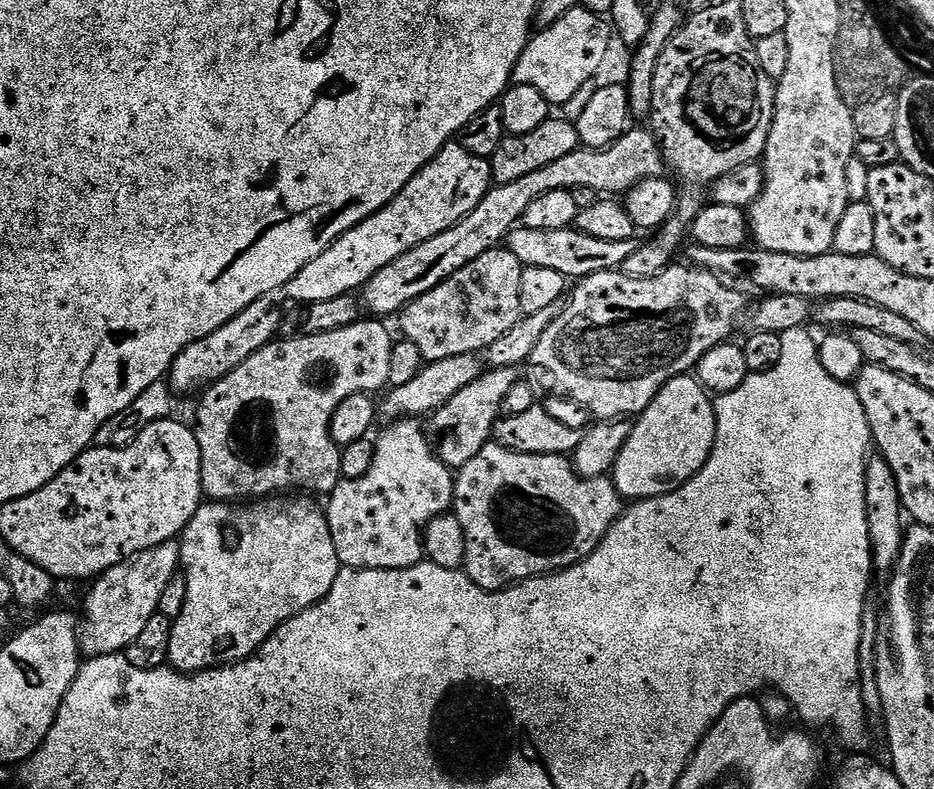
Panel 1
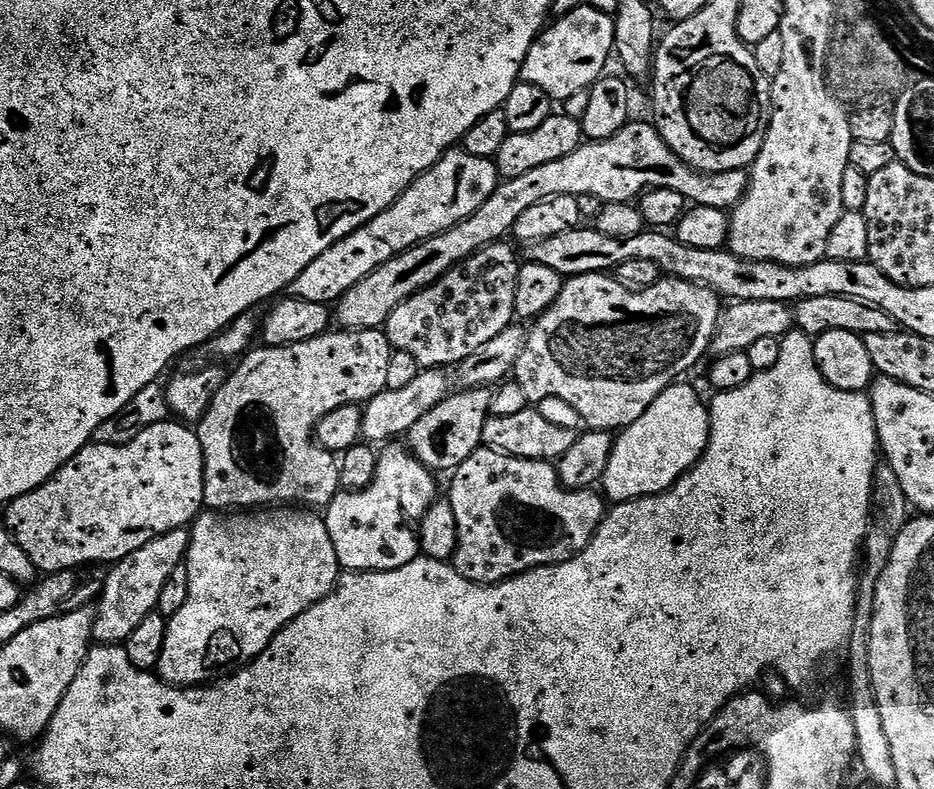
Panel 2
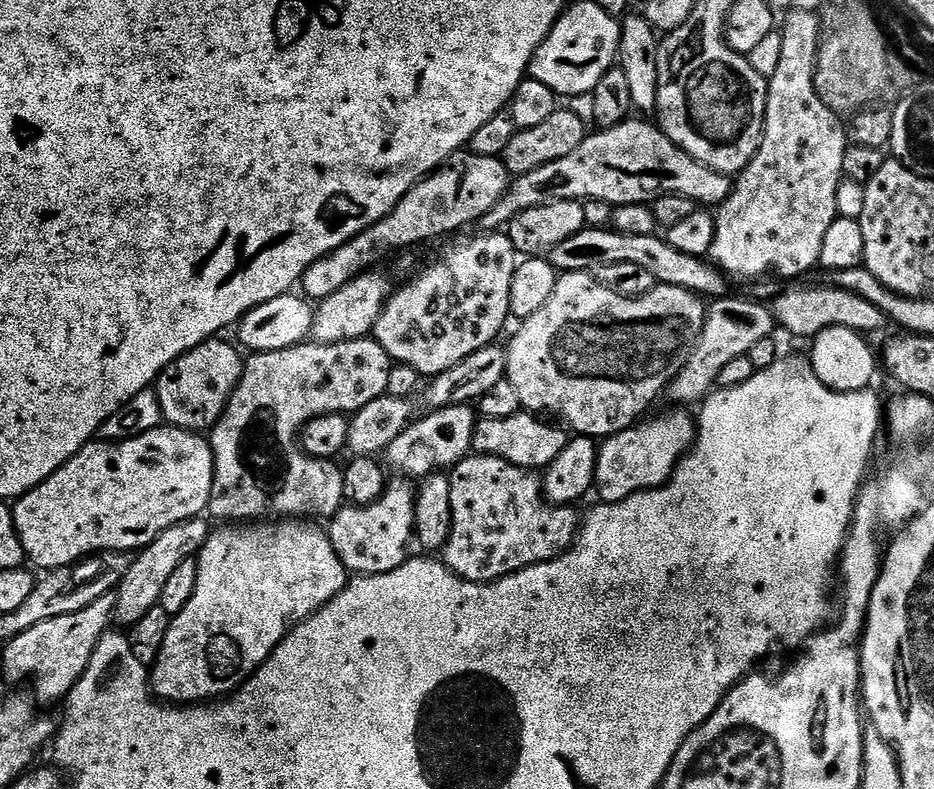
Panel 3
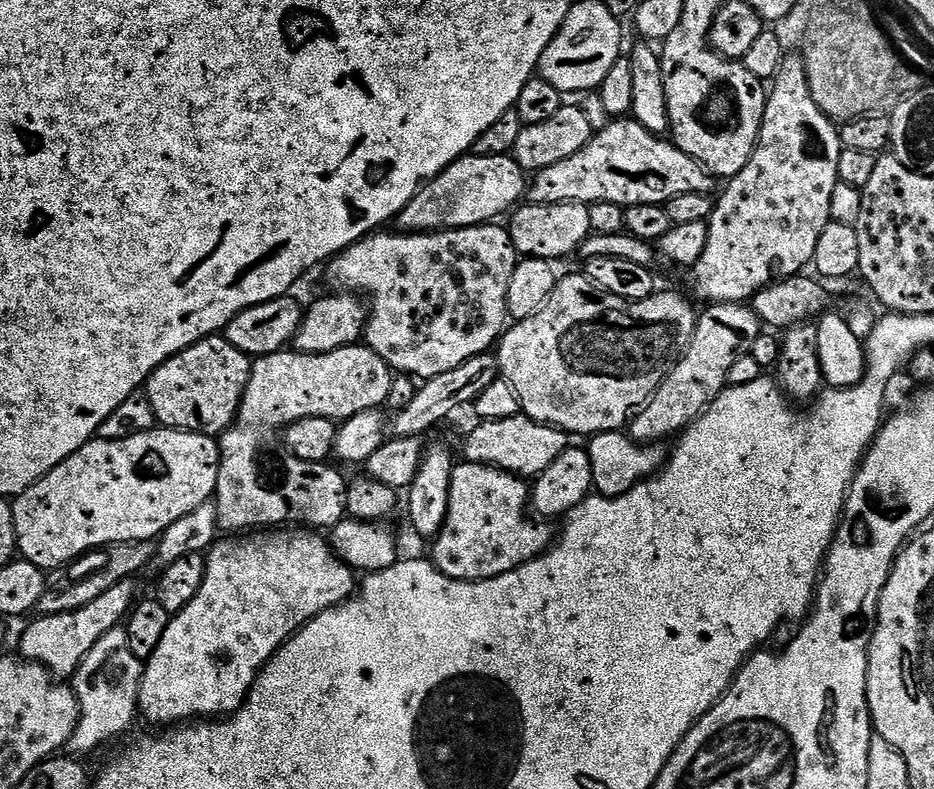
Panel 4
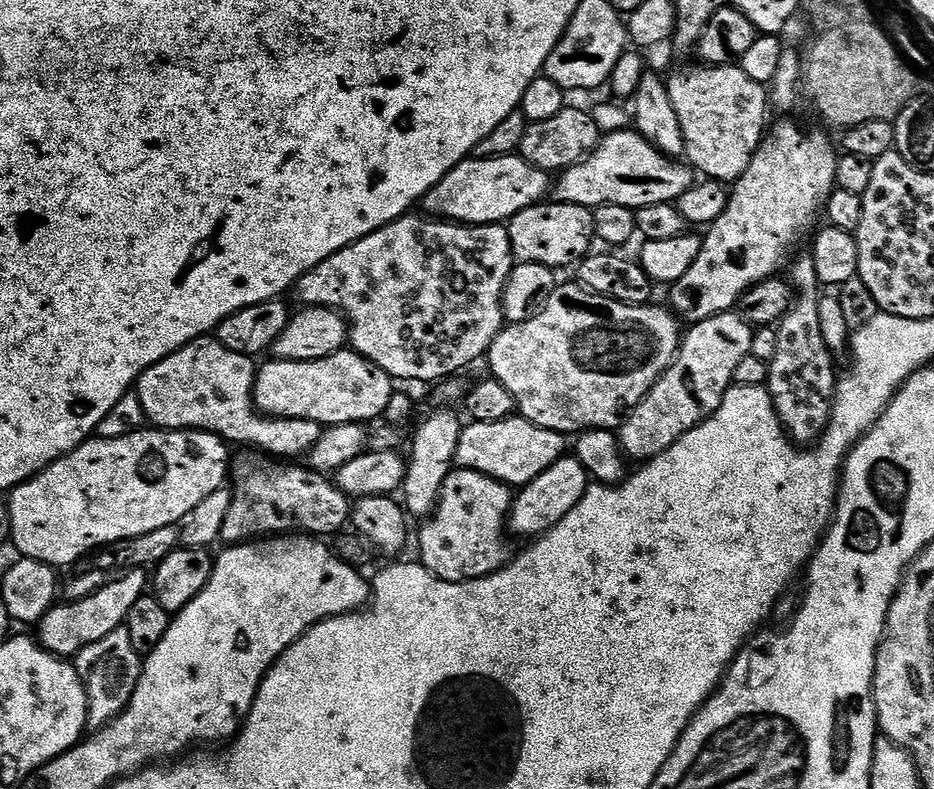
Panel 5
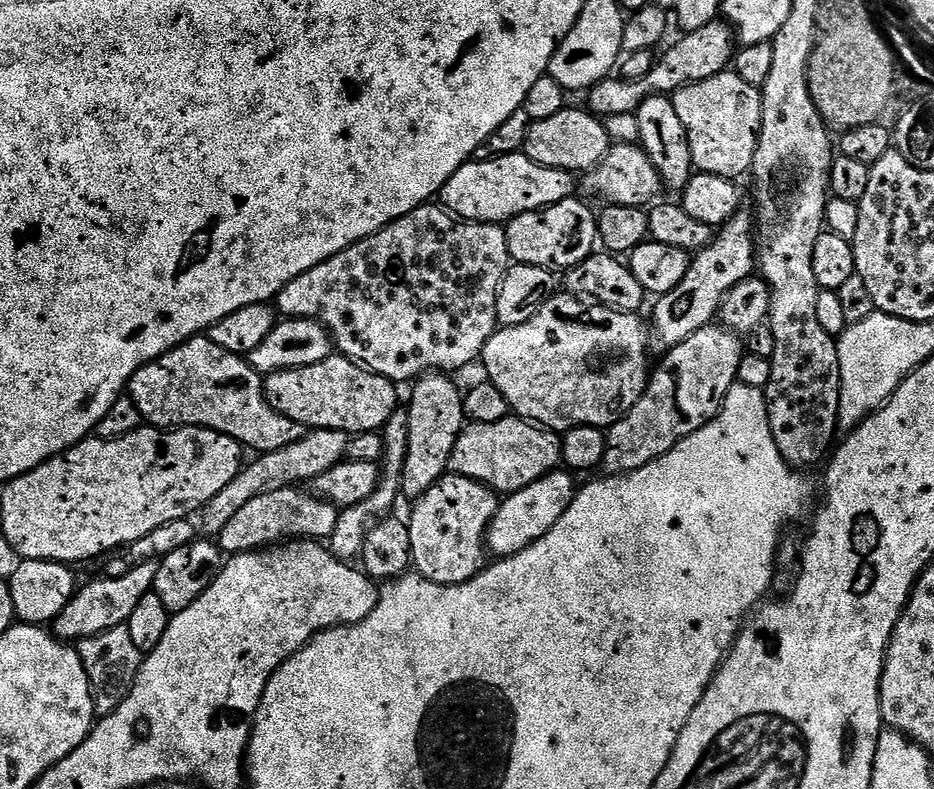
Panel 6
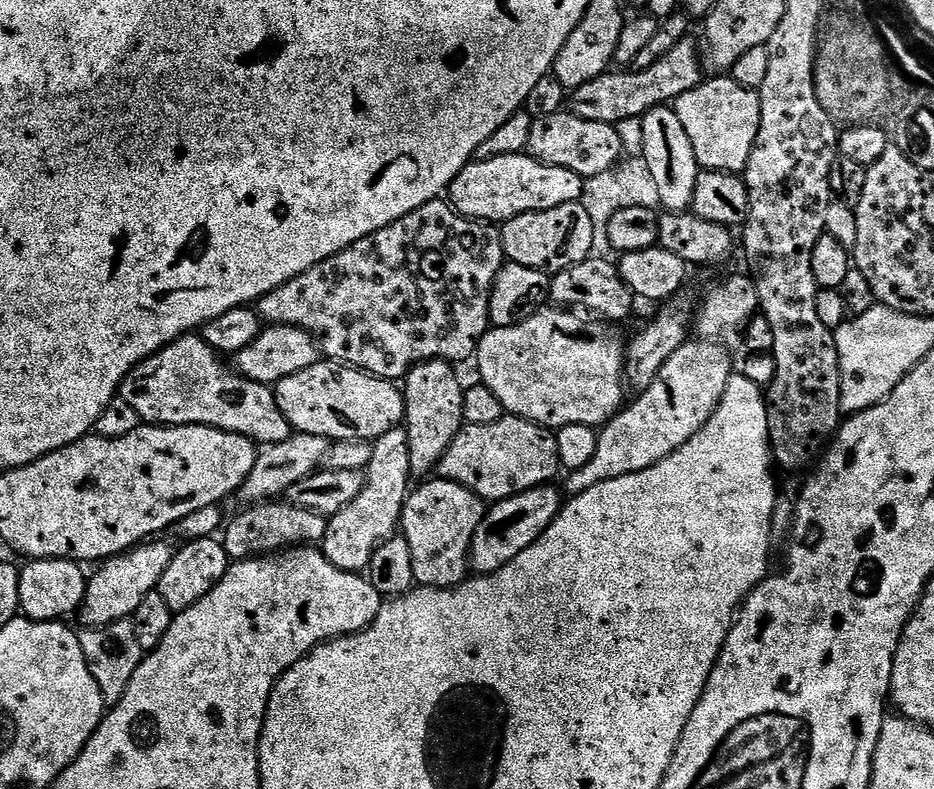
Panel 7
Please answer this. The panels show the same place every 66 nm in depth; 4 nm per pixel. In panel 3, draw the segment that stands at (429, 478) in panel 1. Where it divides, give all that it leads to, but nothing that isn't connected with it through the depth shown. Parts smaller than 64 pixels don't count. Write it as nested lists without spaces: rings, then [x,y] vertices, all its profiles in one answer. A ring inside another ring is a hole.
[[[396,478],[374,502],[341,507],[331,517],[329,524],[332,525],[327,525],[326,531],[338,558],[349,573],[362,576],[382,574],[398,570],[398,566],[409,559],[408,543],[413,543],[416,530],[417,489],[411,486],[407,479]]]

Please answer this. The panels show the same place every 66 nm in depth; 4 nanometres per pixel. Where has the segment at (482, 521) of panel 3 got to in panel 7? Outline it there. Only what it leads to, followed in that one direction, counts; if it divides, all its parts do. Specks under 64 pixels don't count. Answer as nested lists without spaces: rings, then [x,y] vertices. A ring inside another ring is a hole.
[[[428,478],[423,481],[421,488],[413,487],[408,494],[408,501],[404,503],[404,512],[400,515],[400,528],[402,534],[406,538],[406,542],[410,542],[410,558],[414,558],[414,578],[416,584],[422,588],[455,588],[456,585],[464,583],[470,572],[470,557],[472,555],[472,539],[478,530],[478,526],[482,522],[486,511],[486,501],[478,494],[471,492],[466,486],[455,484],[443,478]]]

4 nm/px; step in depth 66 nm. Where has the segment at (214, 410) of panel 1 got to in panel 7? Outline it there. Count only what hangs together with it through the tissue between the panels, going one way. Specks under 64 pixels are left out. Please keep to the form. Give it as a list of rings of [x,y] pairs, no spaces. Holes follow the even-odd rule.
[[[321,362],[314,366],[306,366],[306,370],[298,370],[298,374],[290,374],[274,385],[276,401],[286,414],[296,432],[318,434],[329,442],[337,440],[367,440],[369,442],[386,434],[386,430],[401,427],[404,423],[404,393],[393,381],[383,380],[364,372],[360,368],[352,368],[349,364]],[[261,502],[243,510],[245,512],[241,516],[236,516],[233,520],[231,517],[227,521],[222,532],[224,549],[233,561],[276,554],[297,546],[316,546],[326,534],[328,520],[325,517],[287,502]]]

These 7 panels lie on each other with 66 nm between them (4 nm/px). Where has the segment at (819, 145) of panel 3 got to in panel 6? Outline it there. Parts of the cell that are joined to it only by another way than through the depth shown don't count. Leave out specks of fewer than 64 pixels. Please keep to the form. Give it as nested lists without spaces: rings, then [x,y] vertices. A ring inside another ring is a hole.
[[[747,210],[736,212],[734,218],[727,220],[713,235],[707,246],[692,256],[692,265],[690,270],[686,270],[686,278],[682,278],[674,290],[655,301],[656,309],[652,312],[650,328],[655,343],[657,340],[661,349],[667,350],[674,344],[686,342],[690,334],[698,334],[698,330],[709,327],[719,317],[724,295],[757,271],[753,232],[753,213]]]

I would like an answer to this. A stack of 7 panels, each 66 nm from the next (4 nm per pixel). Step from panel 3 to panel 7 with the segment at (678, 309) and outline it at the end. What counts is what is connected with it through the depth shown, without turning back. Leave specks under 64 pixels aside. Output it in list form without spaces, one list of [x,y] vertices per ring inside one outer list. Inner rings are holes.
[[[545,306],[518,326],[492,328],[484,333],[476,348],[474,365],[480,371],[479,383],[489,388],[502,402],[509,416],[521,416],[549,430],[575,424],[603,426],[625,407],[626,340],[608,322],[583,324],[577,313],[559,306]]]

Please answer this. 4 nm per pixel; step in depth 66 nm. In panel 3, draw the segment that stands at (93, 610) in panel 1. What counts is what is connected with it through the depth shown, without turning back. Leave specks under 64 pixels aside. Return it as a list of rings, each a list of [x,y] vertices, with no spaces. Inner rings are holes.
[[[204,518],[178,522],[170,526],[170,530],[162,530],[162,534],[154,538],[154,542],[150,542],[135,553],[130,570],[126,570],[122,582],[116,587],[114,620],[117,625],[131,626],[134,622],[138,622],[138,618],[142,618],[142,614],[146,614],[146,610],[159,605],[162,589],[166,586],[170,574],[174,574],[175,568],[182,562],[193,559],[206,542],[210,531],[210,524],[207,523],[209,524],[209,521]]]

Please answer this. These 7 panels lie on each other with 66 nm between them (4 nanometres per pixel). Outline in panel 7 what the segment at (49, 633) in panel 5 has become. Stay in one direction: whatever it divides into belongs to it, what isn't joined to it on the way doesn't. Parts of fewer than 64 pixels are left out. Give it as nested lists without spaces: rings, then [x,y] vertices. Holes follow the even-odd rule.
[[[145,542],[121,555],[103,561],[97,567],[100,569],[88,576],[88,589],[84,595],[84,603],[78,609],[81,625],[89,628],[105,628],[107,624],[113,624],[115,620],[129,619],[134,614],[134,610],[138,610],[142,598],[146,598],[146,594],[156,591],[158,582],[162,578],[162,570],[166,570],[166,566],[170,566],[174,548],[173,545],[152,543],[156,542]]]

